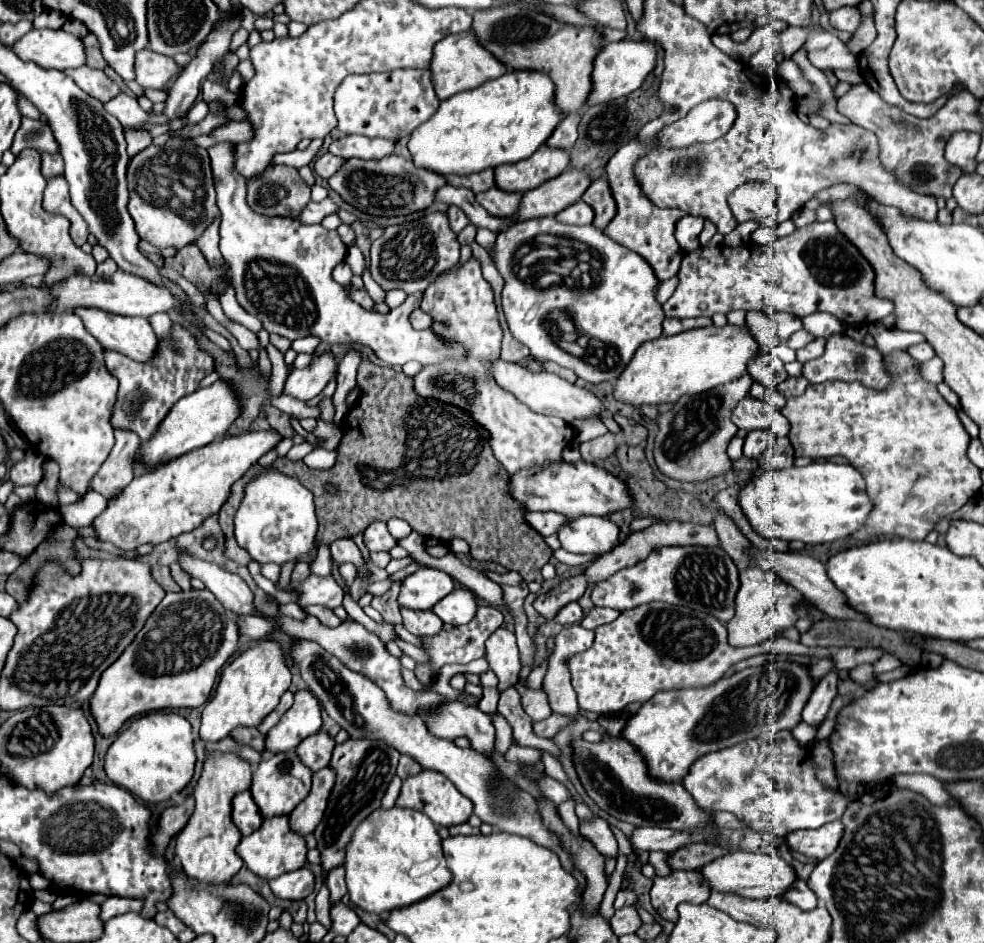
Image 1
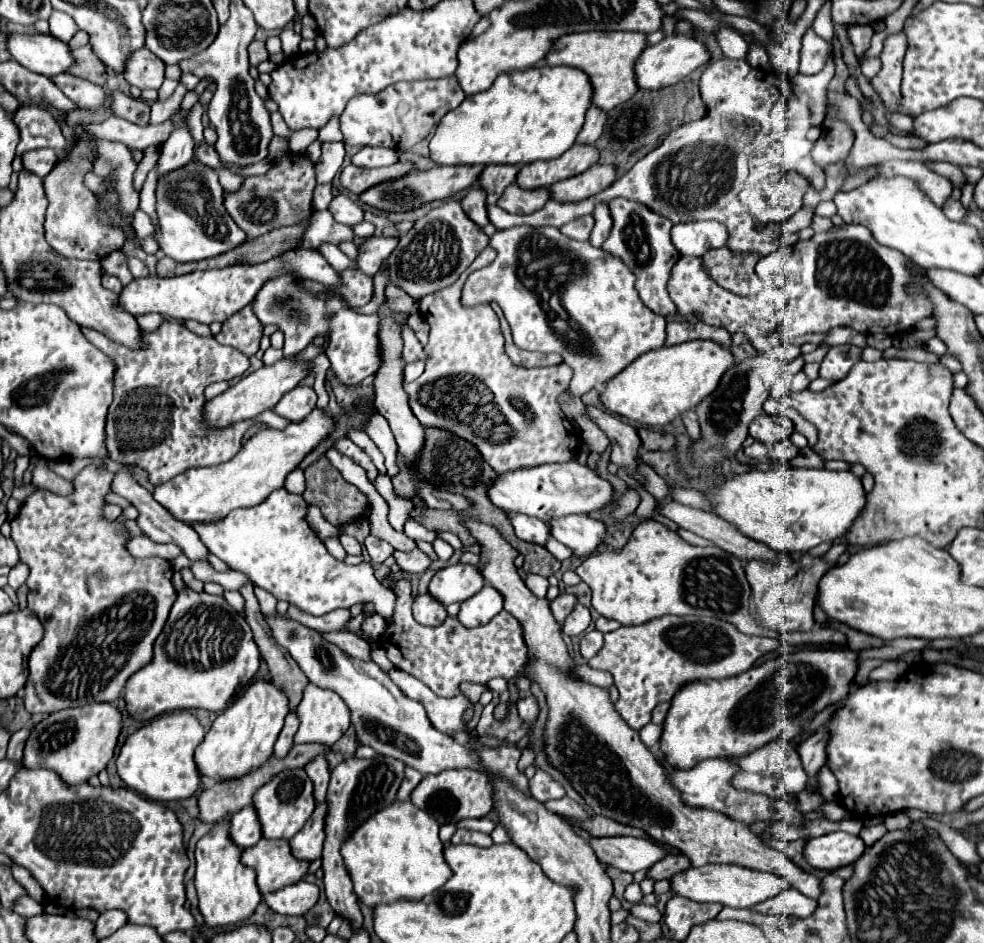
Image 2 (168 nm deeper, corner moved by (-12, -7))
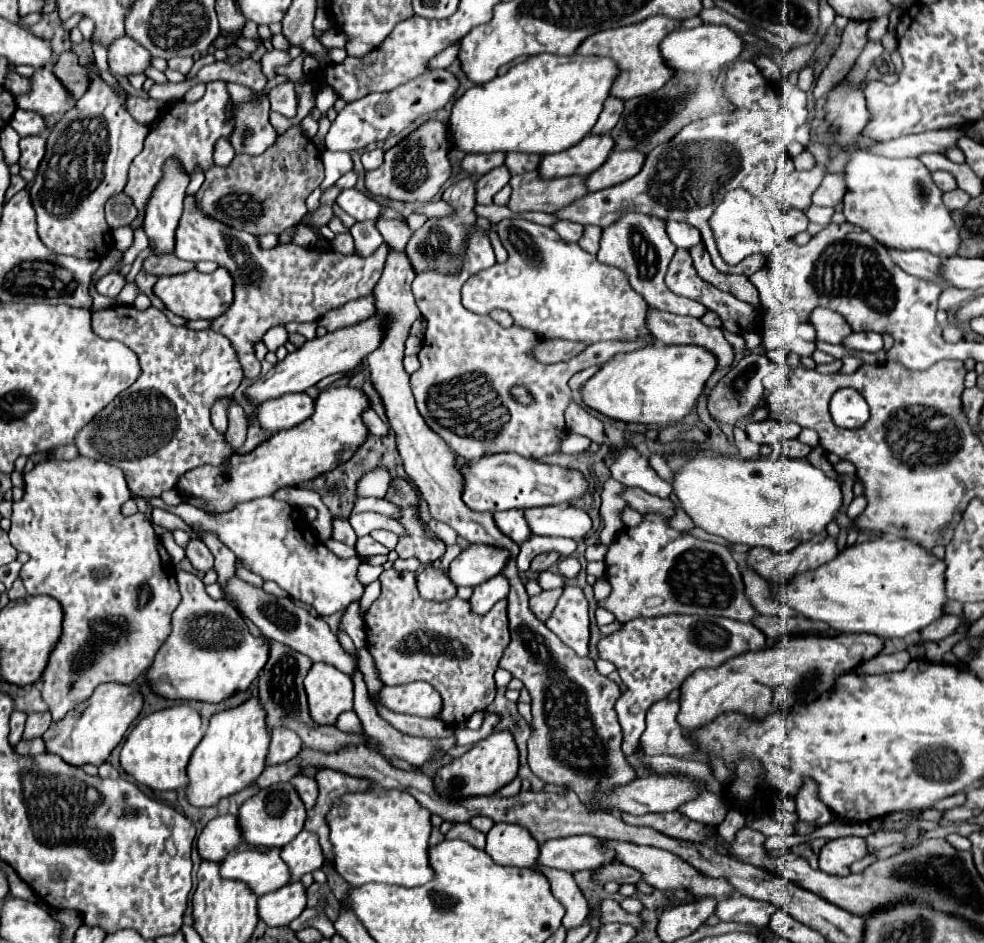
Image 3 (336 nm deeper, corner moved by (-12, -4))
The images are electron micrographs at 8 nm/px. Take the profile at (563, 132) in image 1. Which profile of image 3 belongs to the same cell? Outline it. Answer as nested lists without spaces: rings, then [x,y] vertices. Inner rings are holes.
[[[607,97],[605,105],[603,105],[603,111],[601,111],[595,127],[591,129],[591,133],[595,133],[595,135],[609,133],[615,127],[615,123],[619,121],[621,111],[623,111],[623,101],[615,99],[615,97]]]

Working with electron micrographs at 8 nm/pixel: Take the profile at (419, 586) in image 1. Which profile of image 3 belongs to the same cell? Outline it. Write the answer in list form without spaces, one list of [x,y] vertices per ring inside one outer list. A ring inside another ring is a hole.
[[[469,545],[455,557],[447,569],[455,587],[477,587],[483,581],[499,575],[509,553],[505,549],[493,549],[489,545]]]

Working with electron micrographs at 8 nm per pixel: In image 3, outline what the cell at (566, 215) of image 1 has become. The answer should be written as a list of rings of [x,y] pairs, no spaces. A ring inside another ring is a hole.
[[[557,221],[555,225],[553,225],[553,229],[561,235],[561,239],[563,241],[567,241],[567,243],[577,243],[581,237],[583,237],[583,225],[579,225],[579,223],[571,223],[571,221]]]

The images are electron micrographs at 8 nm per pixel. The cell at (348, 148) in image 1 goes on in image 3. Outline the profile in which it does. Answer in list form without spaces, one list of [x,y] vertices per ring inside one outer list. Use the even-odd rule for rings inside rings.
[[[371,149],[371,151],[365,151],[361,155],[361,161],[363,161],[363,167],[369,171],[369,169],[377,169],[381,163],[383,163],[383,151],[381,149]]]

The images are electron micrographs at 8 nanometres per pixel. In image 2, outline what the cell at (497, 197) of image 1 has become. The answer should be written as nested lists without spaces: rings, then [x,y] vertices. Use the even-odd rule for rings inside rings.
[[[511,184],[505,188],[497,206],[501,206],[503,210],[507,210],[511,214],[531,214],[531,212],[543,208],[549,198],[551,198],[549,188],[523,190],[517,184]]]

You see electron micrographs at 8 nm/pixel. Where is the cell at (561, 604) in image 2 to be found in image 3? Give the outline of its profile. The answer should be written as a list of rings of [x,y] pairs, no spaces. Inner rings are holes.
[[[559,587],[559,589],[543,591],[541,595],[531,597],[531,601],[529,601],[531,603],[531,611],[537,615],[539,621],[547,621],[551,617],[551,613],[553,613],[559,597],[561,597],[561,593],[563,593],[563,589]]]

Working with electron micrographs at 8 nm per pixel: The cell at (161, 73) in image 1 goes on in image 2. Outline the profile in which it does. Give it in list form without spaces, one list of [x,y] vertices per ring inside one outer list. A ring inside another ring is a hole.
[[[139,48],[127,58],[123,78],[131,86],[137,86],[141,90],[145,88],[159,90],[165,78],[165,64],[157,56],[151,56],[147,48]]]

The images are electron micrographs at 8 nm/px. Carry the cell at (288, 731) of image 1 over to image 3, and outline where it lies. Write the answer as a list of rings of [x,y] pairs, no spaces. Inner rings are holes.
[[[315,663],[305,677],[305,691],[317,725],[335,725],[341,713],[353,709],[353,681],[331,665]]]

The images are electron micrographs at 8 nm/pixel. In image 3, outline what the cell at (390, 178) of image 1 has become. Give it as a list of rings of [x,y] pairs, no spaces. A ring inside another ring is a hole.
[[[475,153],[475,155],[465,155],[461,161],[461,171],[471,175],[471,177],[481,177],[489,173],[491,169],[503,165],[505,153]]]

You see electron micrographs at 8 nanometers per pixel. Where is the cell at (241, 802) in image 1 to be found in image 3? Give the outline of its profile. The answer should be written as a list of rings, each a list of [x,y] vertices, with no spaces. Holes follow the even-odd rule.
[[[219,815],[211,819],[203,833],[197,839],[197,849],[201,859],[221,861],[235,845],[241,845],[243,837],[239,837],[239,817],[237,815]]]

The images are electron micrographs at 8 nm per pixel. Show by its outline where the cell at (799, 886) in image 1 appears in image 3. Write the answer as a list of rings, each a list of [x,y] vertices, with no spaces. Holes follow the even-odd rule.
[[[735,895],[729,899],[721,899],[717,903],[715,915],[719,915],[721,921],[741,921],[741,923],[753,923],[753,925],[767,925],[775,911],[779,911],[777,905],[767,905],[765,901],[755,901],[755,899],[749,899],[743,895]]]

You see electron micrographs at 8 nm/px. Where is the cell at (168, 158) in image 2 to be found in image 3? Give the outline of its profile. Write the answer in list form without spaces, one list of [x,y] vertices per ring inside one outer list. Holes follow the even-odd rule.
[[[179,161],[163,165],[163,177],[151,191],[145,209],[145,233],[157,253],[171,253],[175,245],[175,229],[183,213],[183,197],[189,175],[179,169]]]

